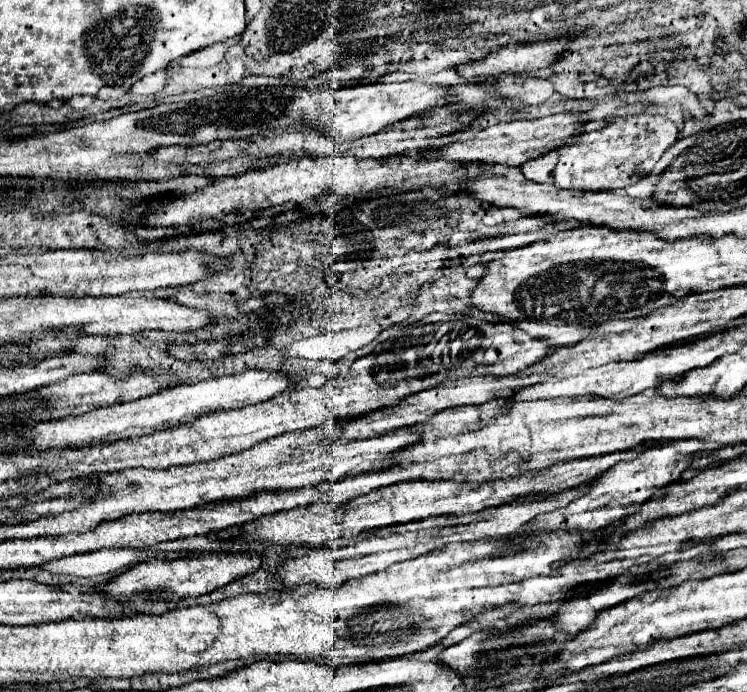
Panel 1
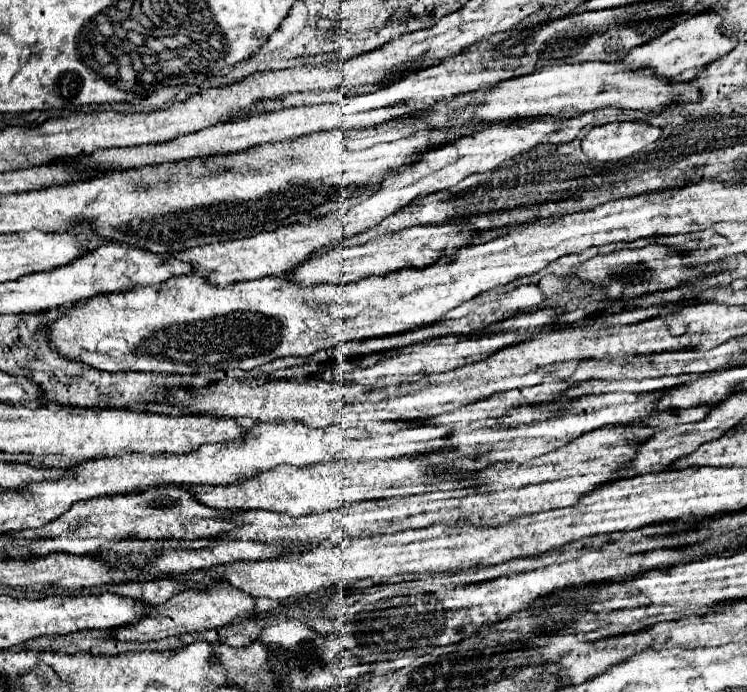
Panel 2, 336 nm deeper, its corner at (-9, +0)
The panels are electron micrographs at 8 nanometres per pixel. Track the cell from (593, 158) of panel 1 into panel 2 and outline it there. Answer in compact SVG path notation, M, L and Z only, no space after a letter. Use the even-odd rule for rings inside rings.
M644 121L613 122L602 124L601 127L593 126L593 122L591 124L592 126L589 125L581 129L573 141L559 144L560 155L571 155L571 153L575 153L575 149L579 149L579 153L591 157L595 161L601 161L601 163L619 161L623 157L631 157L637 151L642 151L645 147L657 141L663 133L661 127L647 124Z

